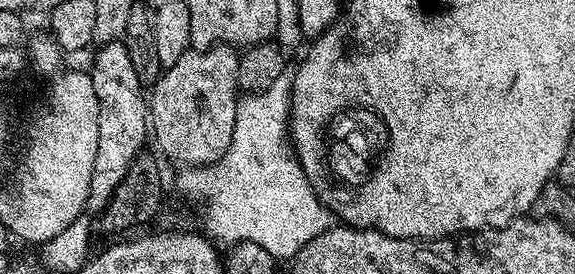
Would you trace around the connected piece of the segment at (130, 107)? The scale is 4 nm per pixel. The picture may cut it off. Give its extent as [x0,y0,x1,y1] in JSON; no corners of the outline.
[87,40,151,215]

